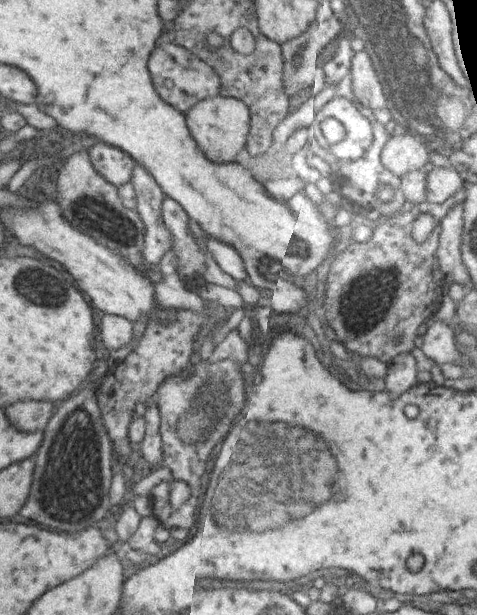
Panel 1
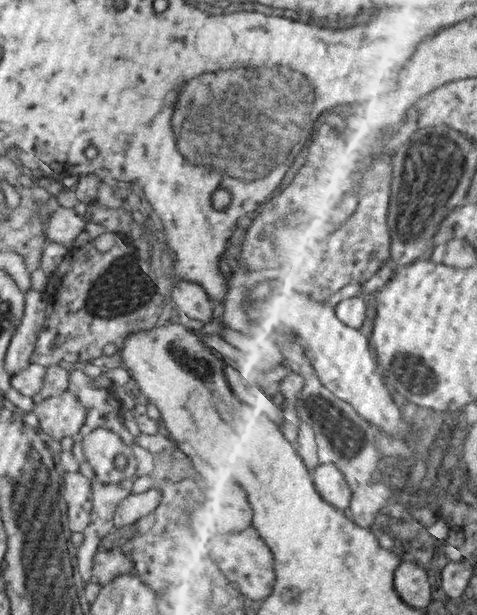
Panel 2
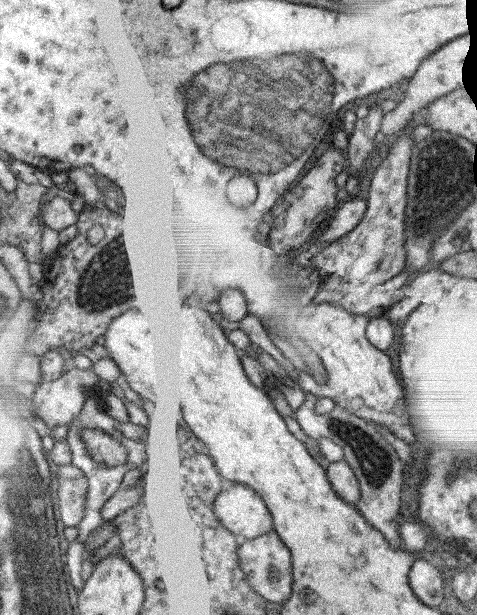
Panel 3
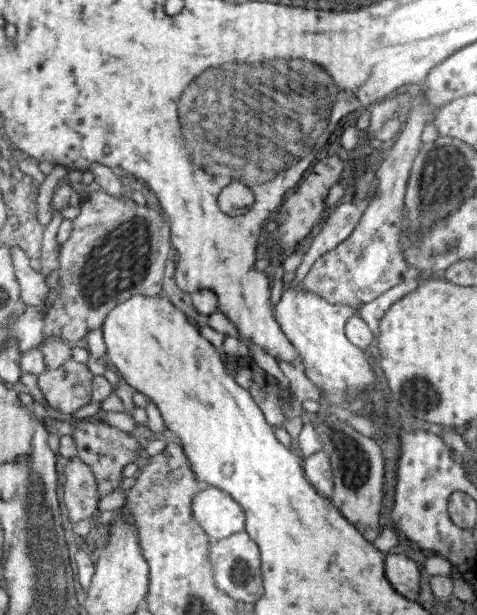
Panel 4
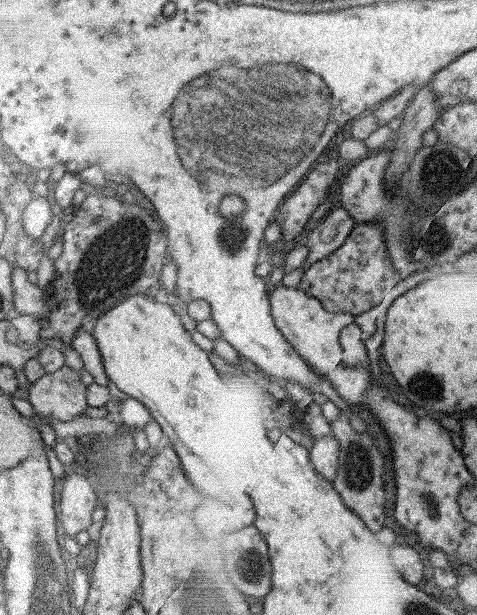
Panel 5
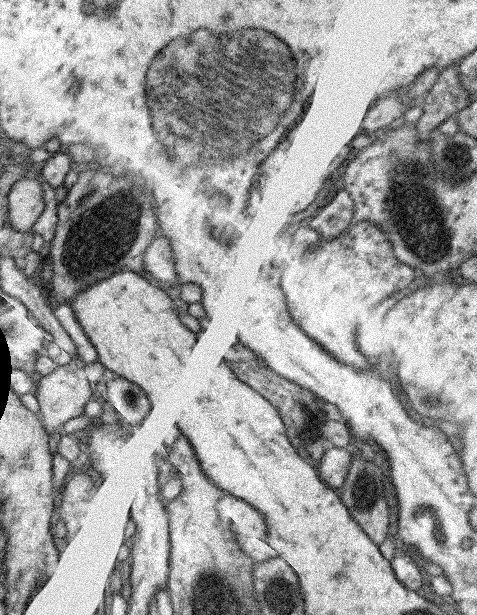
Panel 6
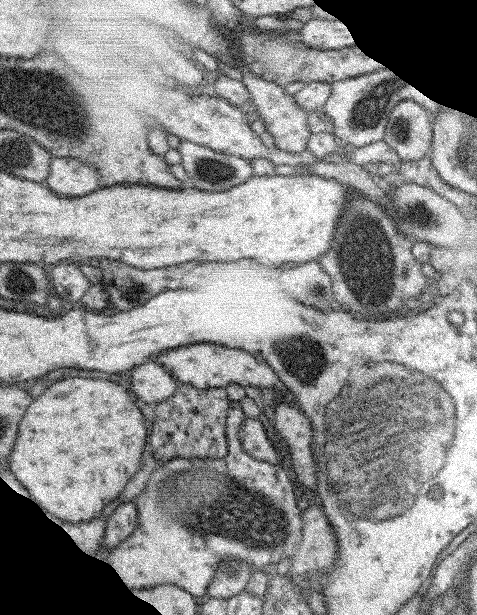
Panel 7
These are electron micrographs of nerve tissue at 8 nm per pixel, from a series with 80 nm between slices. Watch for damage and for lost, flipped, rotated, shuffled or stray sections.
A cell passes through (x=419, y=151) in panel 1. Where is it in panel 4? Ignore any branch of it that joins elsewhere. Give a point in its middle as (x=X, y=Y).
(x=67, y=390)

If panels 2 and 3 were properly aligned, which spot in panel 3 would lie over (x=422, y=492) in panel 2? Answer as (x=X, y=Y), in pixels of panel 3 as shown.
(x=450, y=512)

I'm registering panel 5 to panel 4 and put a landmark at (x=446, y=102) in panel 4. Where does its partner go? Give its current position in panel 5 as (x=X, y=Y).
(x=441, y=110)

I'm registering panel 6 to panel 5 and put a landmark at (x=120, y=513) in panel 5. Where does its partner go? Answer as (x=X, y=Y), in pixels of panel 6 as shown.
(x=150, y=522)

